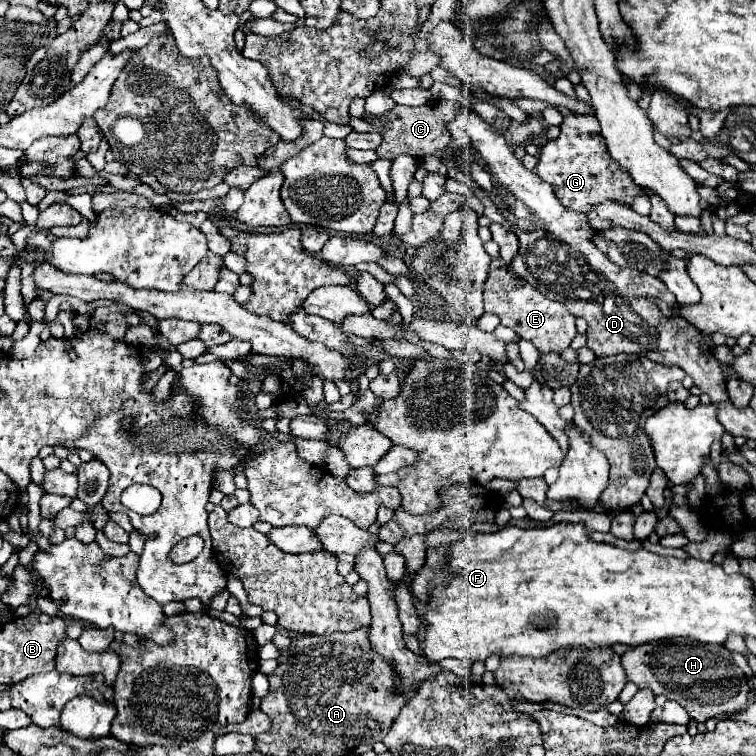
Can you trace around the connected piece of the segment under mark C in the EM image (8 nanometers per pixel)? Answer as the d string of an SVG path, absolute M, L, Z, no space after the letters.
M439 100L433 104L425 104L425 106L395 106L387 116L383 116L381 122L381 136L383 142L377 148L377 154L380 159L395 160L399 154L407 154L413 158L423 158L427 154L435 154L441 158L443 150L449 146L449 132L445 128L445 120L453 118L453 112L457 112L457 108L461 108L461 104L457 102L447 102L447 100Z

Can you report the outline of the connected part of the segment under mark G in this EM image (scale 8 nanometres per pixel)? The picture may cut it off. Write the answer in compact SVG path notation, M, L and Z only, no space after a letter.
M563 108L563 124L561 124L561 134L553 140L545 140L539 152L539 164L537 164L537 174L551 184L553 194L557 200L575 212L585 212L593 204L605 202L605 200L619 200L631 206L633 198L637 194L643 194L639 186L633 184L629 172L621 168L607 152L605 140L601 136L599 120L595 116L577 116L569 110Z

